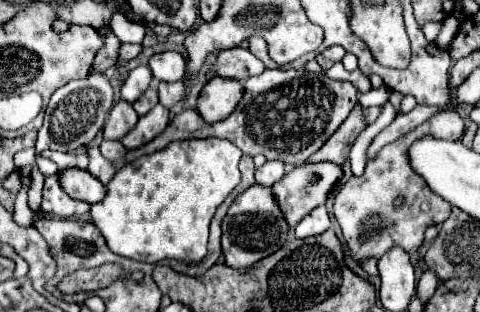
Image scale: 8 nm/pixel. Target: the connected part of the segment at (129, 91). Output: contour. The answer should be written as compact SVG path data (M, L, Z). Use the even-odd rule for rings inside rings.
M145 65L135 67L135 69L129 73L129 77L125 79L123 87L121 87L121 97L123 97L125 101L133 103L133 101L149 87L151 77L153 77L153 75L151 75L149 67L145 67Z

